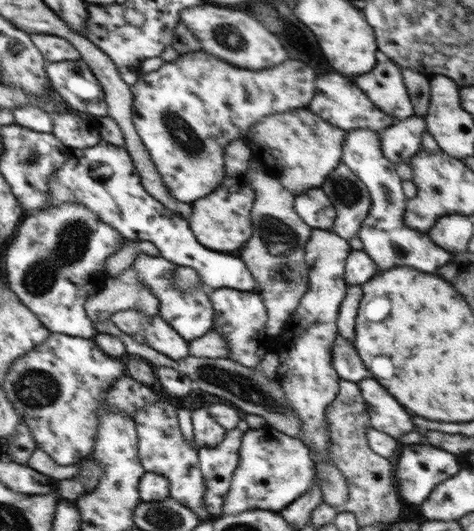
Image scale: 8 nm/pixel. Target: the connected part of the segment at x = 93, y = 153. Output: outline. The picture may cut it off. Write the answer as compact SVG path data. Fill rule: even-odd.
M102 139L92 147L71 149L65 164L49 179L49 188L51 201L47 203L47 207L32 209L28 211L28 216L34 217L46 208L68 202L82 204L94 212L100 221L111 225L126 241L152 242L163 258L180 267L192 267L201 281L210 288L255 291L255 279L238 255L206 249L196 240L187 219L170 211L144 189L125 146L112 145Z

